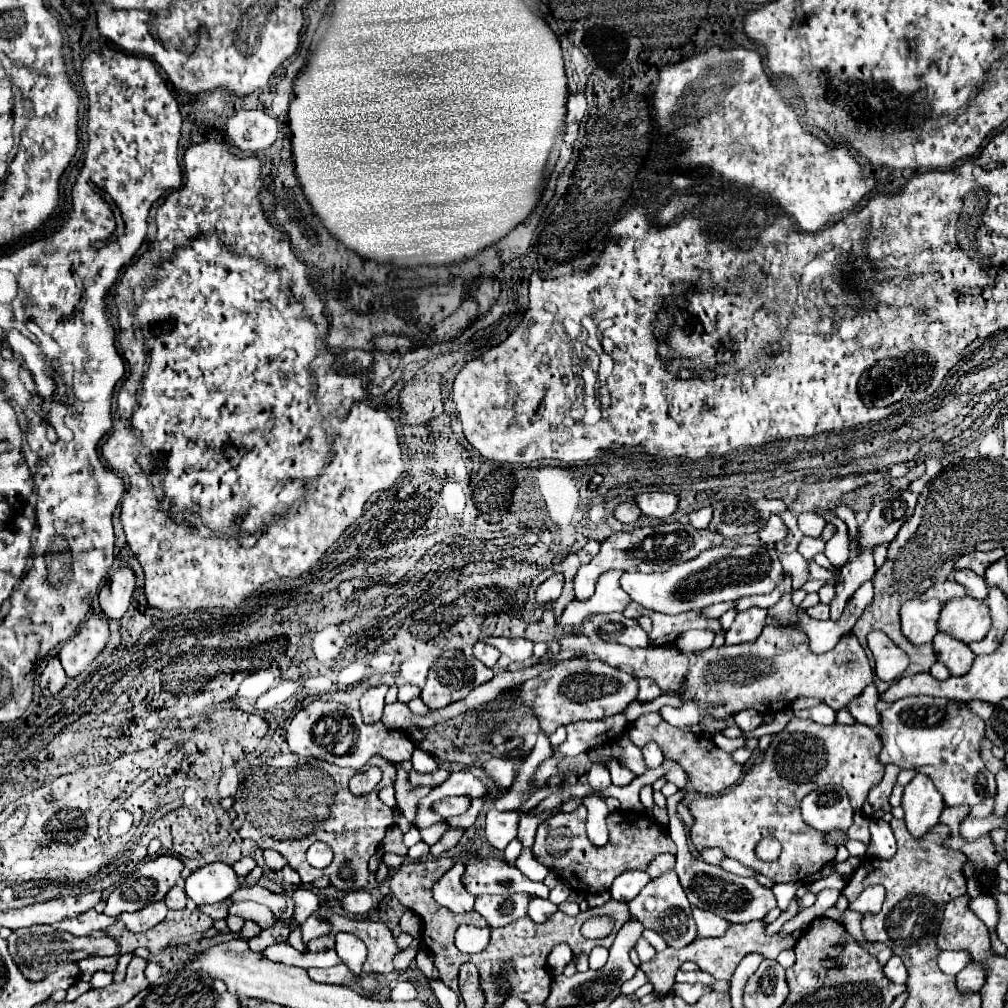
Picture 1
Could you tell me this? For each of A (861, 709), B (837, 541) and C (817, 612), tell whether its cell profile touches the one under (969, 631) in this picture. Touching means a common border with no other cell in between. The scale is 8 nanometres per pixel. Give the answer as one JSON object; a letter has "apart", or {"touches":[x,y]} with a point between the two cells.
{"A":"apart","B":"apart","C":"apart"}

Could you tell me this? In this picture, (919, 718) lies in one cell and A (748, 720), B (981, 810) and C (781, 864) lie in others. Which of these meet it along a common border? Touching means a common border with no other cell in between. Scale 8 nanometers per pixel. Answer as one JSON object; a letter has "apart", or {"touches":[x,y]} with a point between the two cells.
{"A":"apart","B":{"touches":[982,801]},"C":{"touches":[880,748]}}

